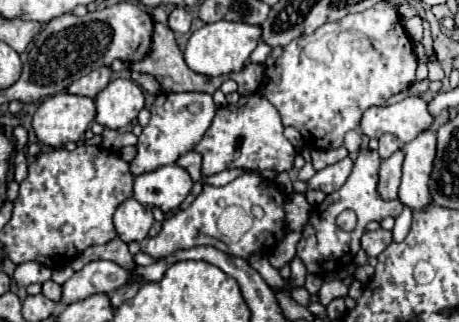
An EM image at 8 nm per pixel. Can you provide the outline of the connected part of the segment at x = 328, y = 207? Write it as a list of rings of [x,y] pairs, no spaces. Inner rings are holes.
[[[363,148],[355,160],[353,172],[349,176],[349,180],[343,184],[343,188],[339,188],[337,192],[329,194],[319,206],[315,206],[309,214],[309,222],[303,228],[303,238],[297,244],[297,256],[303,260],[305,268],[309,274],[315,276],[327,276],[331,272],[339,272],[345,266],[349,266],[353,262],[353,258],[357,256],[357,252],[361,250],[359,240],[363,236],[365,226],[371,220],[383,220],[387,216],[397,218],[403,210],[403,204],[399,200],[381,200],[379,192],[377,192],[377,180],[379,180],[379,166],[381,166],[381,156],[379,152],[373,152],[369,148]],[[343,210],[355,210],[357,214],[357,226],[351,232],[343,232],[337,226],[337,216]]]

